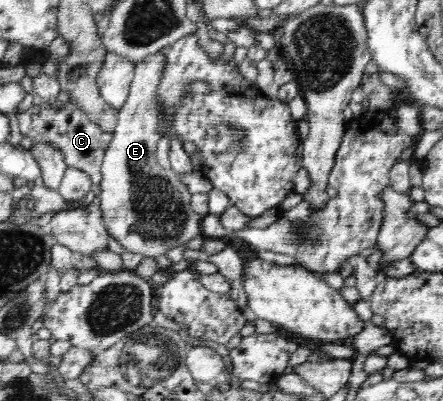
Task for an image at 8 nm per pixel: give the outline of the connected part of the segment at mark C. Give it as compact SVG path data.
M33 104L27 111L18 114L17 123L21 136L32 139L35 144L52 143L65 156L67 168L75 168L89 174L93 185L100 185L104 154L113 139L113 132L101 131L81 108L73 104L67 104L64 108L56 108L52 104Z

